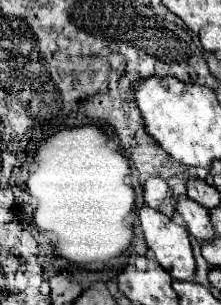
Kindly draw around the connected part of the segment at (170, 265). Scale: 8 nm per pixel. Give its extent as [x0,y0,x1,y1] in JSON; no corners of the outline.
[138,205,196,279]

